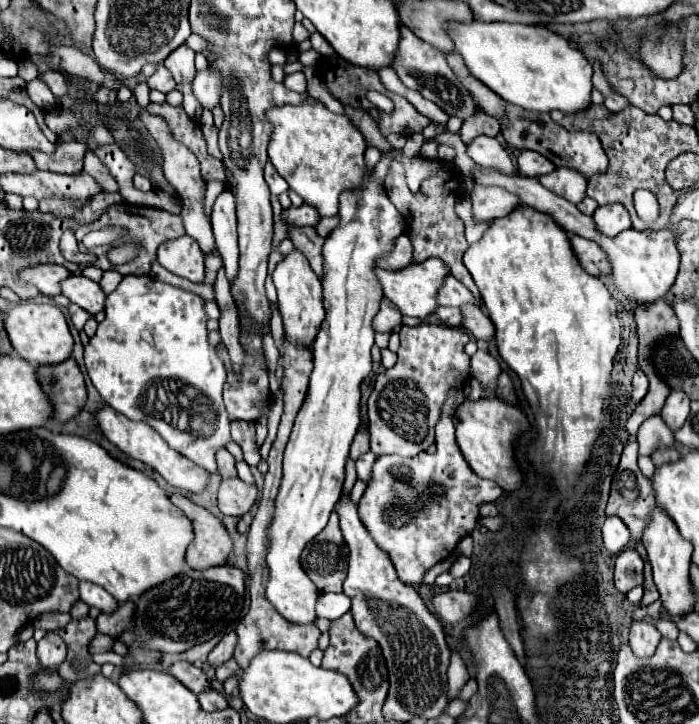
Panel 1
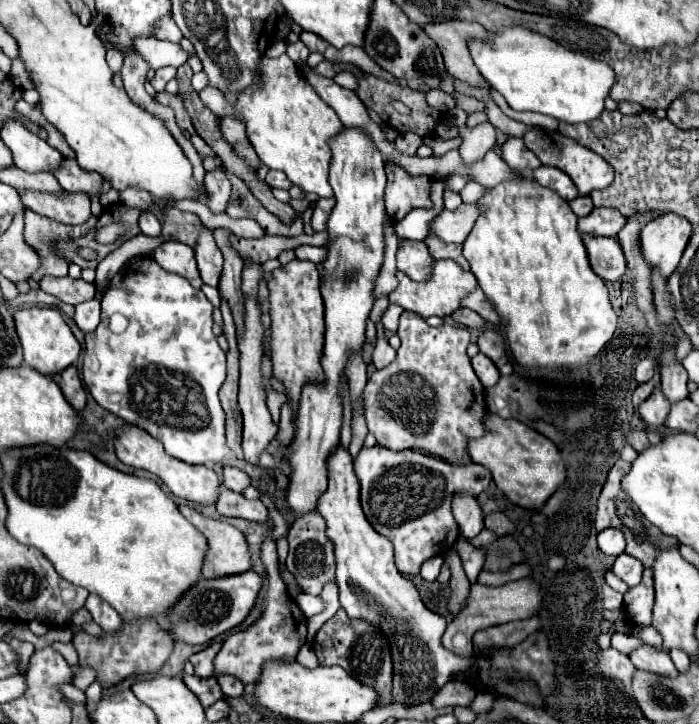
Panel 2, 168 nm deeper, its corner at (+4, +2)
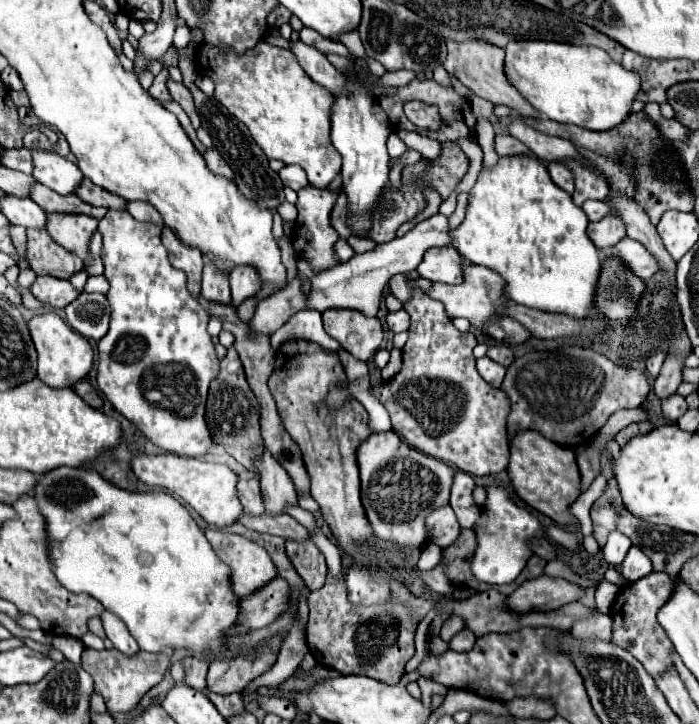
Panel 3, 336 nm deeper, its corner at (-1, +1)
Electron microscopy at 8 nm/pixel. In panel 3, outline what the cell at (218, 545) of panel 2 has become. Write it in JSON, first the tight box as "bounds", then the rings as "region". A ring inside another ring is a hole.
{"bounds":[205,529,277,597],"region":[[[209,529],[205,535],[219,559],[231,567],[233,591],[237,595],[247,597],[277,577],[277,567],[273,567],[269,553],[255,541],[217,529]]]}

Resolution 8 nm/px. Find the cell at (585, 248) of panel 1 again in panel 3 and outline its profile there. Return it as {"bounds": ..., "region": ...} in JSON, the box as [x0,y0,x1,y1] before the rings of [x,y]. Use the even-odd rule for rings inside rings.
{"bounds":[605,237,659,281],"region":[[[629,237],[621,239],[615,247],[605,249],[605,255],[617,255],[631,267],[635,275],[639,275],[645,281],[659,271],[659,265],[657,261],[653,261],[653,255],[639,241],[633,241]]]}

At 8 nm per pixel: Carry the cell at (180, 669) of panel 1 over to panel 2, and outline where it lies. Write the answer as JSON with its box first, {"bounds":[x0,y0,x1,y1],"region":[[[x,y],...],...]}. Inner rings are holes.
{"bounds":[182,674,224,708],"region":[[[182,674],[182,682],[196,694],[196,698],[200,700],[200,704],[204,708],[208,708],[210,704],[214,704],[218,698],[224,698],[222,690],[218,688],[216,678],[200,678],[200,676],[190,676],[190,674]]]}

